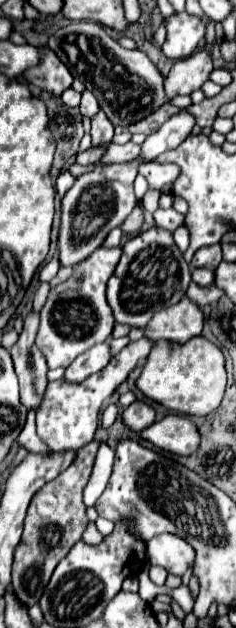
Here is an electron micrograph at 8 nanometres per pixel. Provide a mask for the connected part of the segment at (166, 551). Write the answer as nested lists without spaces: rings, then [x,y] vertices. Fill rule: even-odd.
[[[161,534],[147,542],[147,558],[151,566],[163,566],[169,574],[183,576],[195,560],[195,550],[179,536]]]

